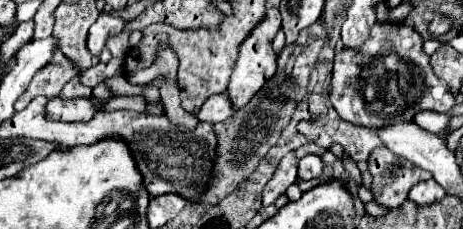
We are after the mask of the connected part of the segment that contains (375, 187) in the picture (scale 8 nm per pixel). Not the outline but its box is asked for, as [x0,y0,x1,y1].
[367,145,431,209]

